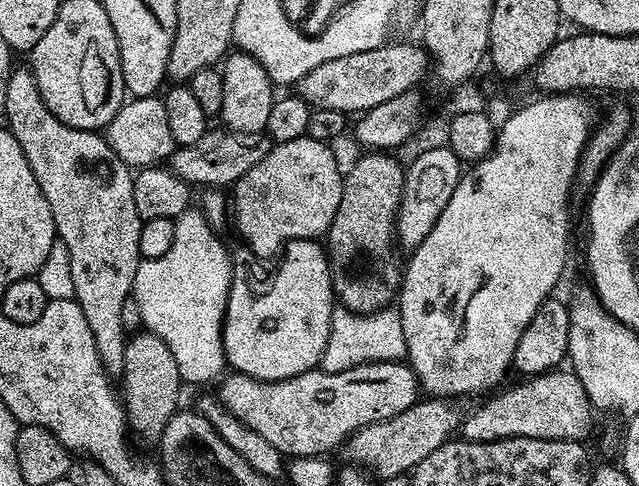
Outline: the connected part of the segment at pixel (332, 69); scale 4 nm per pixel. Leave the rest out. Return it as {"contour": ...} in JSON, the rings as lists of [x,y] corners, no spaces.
{"contour":[[[389,42],[381,48],[362,50],[362,54],[346,54],[346,58],[334,58],[316,66],[298,85],[298,95],[313,109],[342,111],[347,114],[363,114],[398,94],[406,94],[417,87],[416,83],[430,72],[427,48],[416,44]]]}

